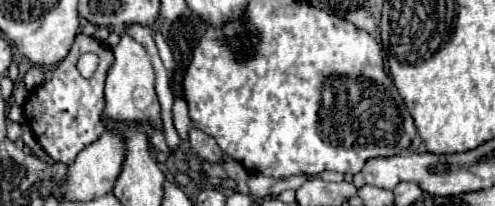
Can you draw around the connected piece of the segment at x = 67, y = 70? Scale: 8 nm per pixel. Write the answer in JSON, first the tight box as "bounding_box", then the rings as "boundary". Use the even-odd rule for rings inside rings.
{"bounding_box":[24,35,112,165],"boundary":[[[78,35],[68,57],[56,67],[52,79],[48,83],[38,85],[26,99],[24,115],[28,119],[28,125],[42,151],[50,155],[54,161],[72,165],[76,155],[106,131],[106,127],[102,125],[104,77],[110,63],[112,63],[112,51],[108,47],[98,43],[94,37]],[[88,51],[94,51],[100,57],[100,63],[90,79],[82,79],[82,75],[76,69],[76,61],[82,53]]]}

